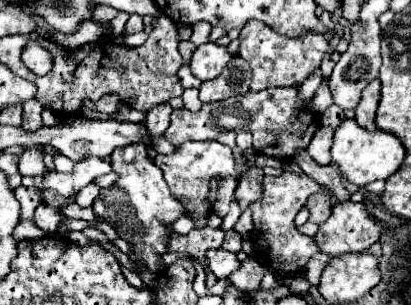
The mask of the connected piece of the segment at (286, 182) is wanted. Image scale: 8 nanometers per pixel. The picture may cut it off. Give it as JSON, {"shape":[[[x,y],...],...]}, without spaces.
{"shape":[[[285,172],[283,176],[265,176],[261,200],[249,204],[251,218],[253,218],[251,240],[257,246],[257,250],[263,254],[263,258],[269,262],[269,266],[281,276],[303,272],[309,258],[315,252],[319,252],[313,238],[295,230],[297,212],[305,206],[307,198],[319,190],[321,190],[321,186],[317,182],[313,182],[307,174],[297,176],[293,172]]]}

